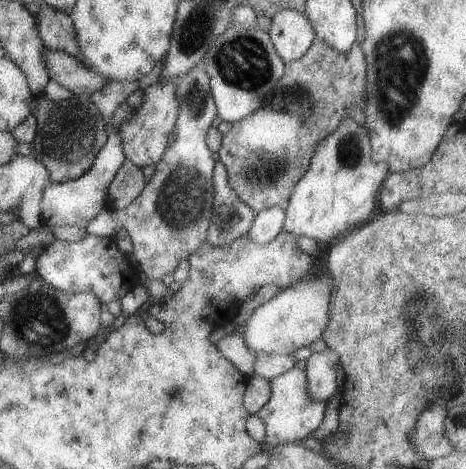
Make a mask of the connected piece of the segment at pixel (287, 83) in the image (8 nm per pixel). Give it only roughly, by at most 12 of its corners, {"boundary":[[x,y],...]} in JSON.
{"boundary":[[317,38],[217,155],[257,214],[288,208],[366,97],[358,43]]}

